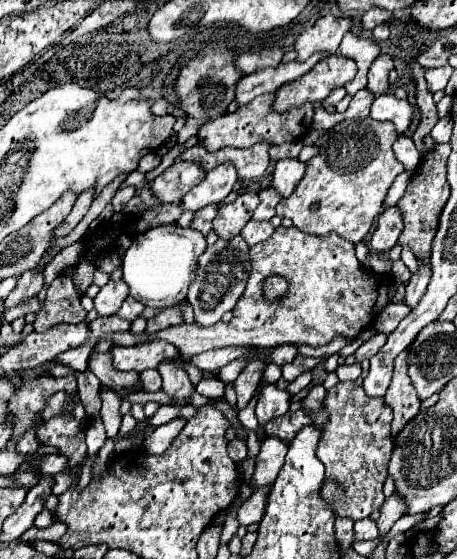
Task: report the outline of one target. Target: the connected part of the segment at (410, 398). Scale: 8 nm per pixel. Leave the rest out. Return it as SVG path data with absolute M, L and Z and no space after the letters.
M410 348L402 350L396 356L394 378L384 396L386 404L394 410L392 436L396 436L402 430L402 426L420 412L420 400L418 400L414 384L410 382L410 376L408 376L408 354L410 354Z

